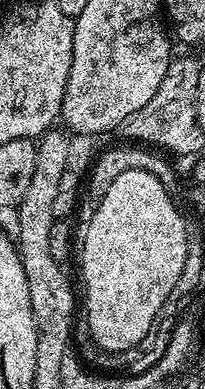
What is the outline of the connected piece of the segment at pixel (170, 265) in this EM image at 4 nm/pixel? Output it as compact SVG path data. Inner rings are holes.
M123 171L121 175L116 175L116 179L112 179L112 187L108 187L108 191L104 191L104 199L100 199L100 203L96 207L96 211L92 215L90 221L85 222L86 230L80 233L80 249L82 245L82 285L86 288L86 318L84 324L90 330L91 339L99 346L101 350L110 353L118 353L128 351L129 348L138 349L141 341L150 333L154 321L157 322L161 315L161 304L172 294L172 289L176 285L176 281L180 279L182 270L184 269L185 257L188 255L188 229L186 229L186 221L182 218L180 210L174 206L174 201L170 198L170 193L166 190L166 185L161 176L157 173L149 173L148 171Z

